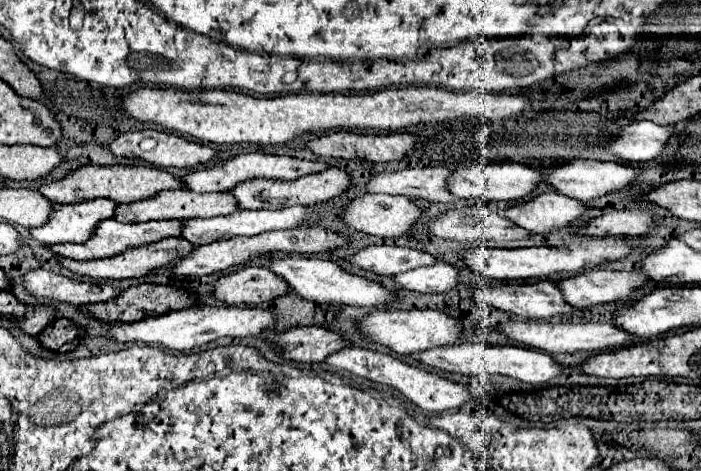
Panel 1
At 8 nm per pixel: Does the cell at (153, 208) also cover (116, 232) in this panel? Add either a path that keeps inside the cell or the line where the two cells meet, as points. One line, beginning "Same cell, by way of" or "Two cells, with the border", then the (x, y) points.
Two cells, with the border (115, 219), (116, 221), (125, 224), (145, 223), (146, 221), (153, 220), (187, 220)

